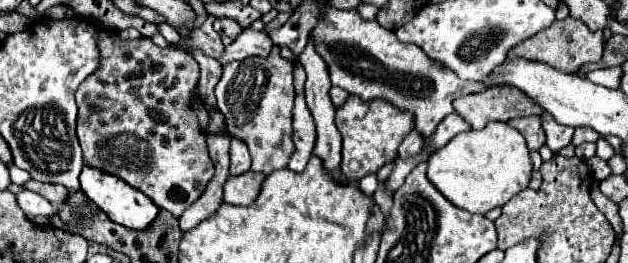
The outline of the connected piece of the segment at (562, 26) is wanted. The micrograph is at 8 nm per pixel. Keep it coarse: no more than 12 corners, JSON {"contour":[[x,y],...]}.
{"contour":[[554,20],[520,42],[510,58],[574,74],[598,62],[602,30],[582,20]]}

